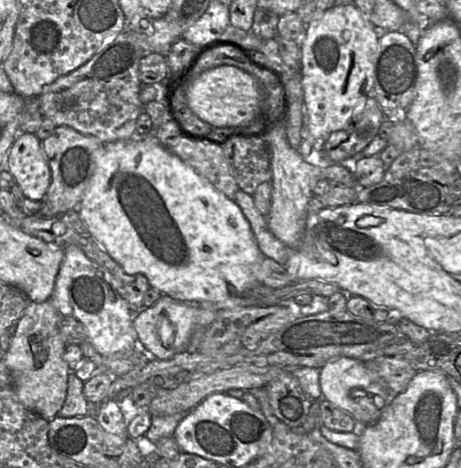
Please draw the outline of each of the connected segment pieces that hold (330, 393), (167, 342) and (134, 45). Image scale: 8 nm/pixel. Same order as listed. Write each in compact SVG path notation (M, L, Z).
M339 357L320 368L319 384L322 398L347 411L357 423L360 421L360 405L352 397L353 389L363 389L373 396L379 410L387 406L387 387L365 363L359 359Z
M162 295L152 307L138 312L133 318L133 328L144 350L158 360L168 360L185 351L195 329L208 327L216 317L216 312L199 304L182 302Z
M124 29L116 38L93 55L85 64L74 71L58 77L45 87L39 95L43 116L51 119L55 125L69 126L84 135L94 136L102 143L124 141L136 136L136 120L144 111L139 99L142 83L139 78L139 65L145 55L139 46L139 38L132 31Z

